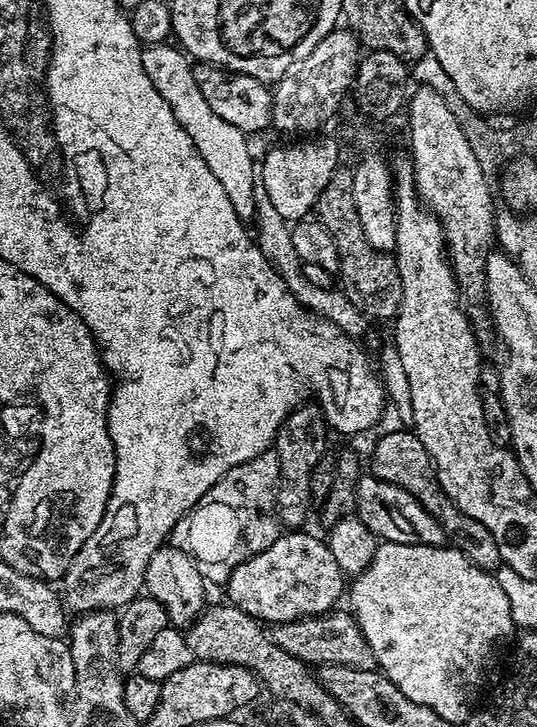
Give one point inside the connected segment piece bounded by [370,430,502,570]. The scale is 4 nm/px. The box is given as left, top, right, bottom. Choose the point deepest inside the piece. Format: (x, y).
(399, 458)

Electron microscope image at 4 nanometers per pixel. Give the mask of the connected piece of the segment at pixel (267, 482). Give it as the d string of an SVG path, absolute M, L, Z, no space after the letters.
M274 450L234 466L172 528L171 547L182 550L200 567L209 585L227 585L230 574L254 554L262 554L282 534L276 506L280 459Z

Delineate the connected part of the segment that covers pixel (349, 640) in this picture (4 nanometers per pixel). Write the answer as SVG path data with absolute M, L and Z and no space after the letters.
M338 608L322 615L300 617L288 623L273 625L269 637L280 648L310 666L346 665L356 669L374 670L373 650L362 634L356 618L350 612Z

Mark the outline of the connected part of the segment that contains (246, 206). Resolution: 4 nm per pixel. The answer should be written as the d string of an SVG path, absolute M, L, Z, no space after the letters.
M171 43L147 45L141 49L142 66L154 83L162 98L166 99L170 110L174 110L174 118L178 118L180 125L190 134L194 146L202 154L206 166L222 182L222 190L226 190L226 198L230 198L230 206L234 206L234 214L248 222L256 215L254 200L254 155L248 149L249 137L238 126L230 126L226 118L218 118L214 110L210 110L210 102L202 95L197 82L195 67L191 59L179 48Z

